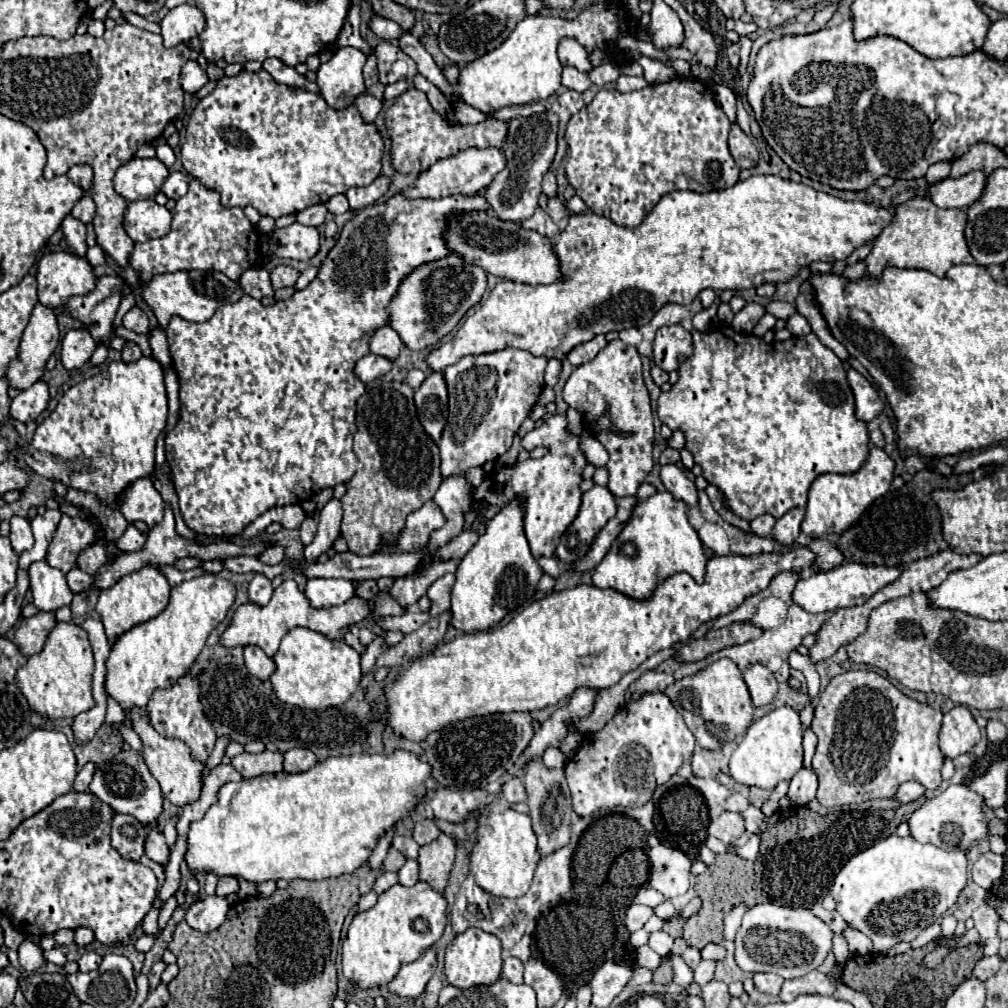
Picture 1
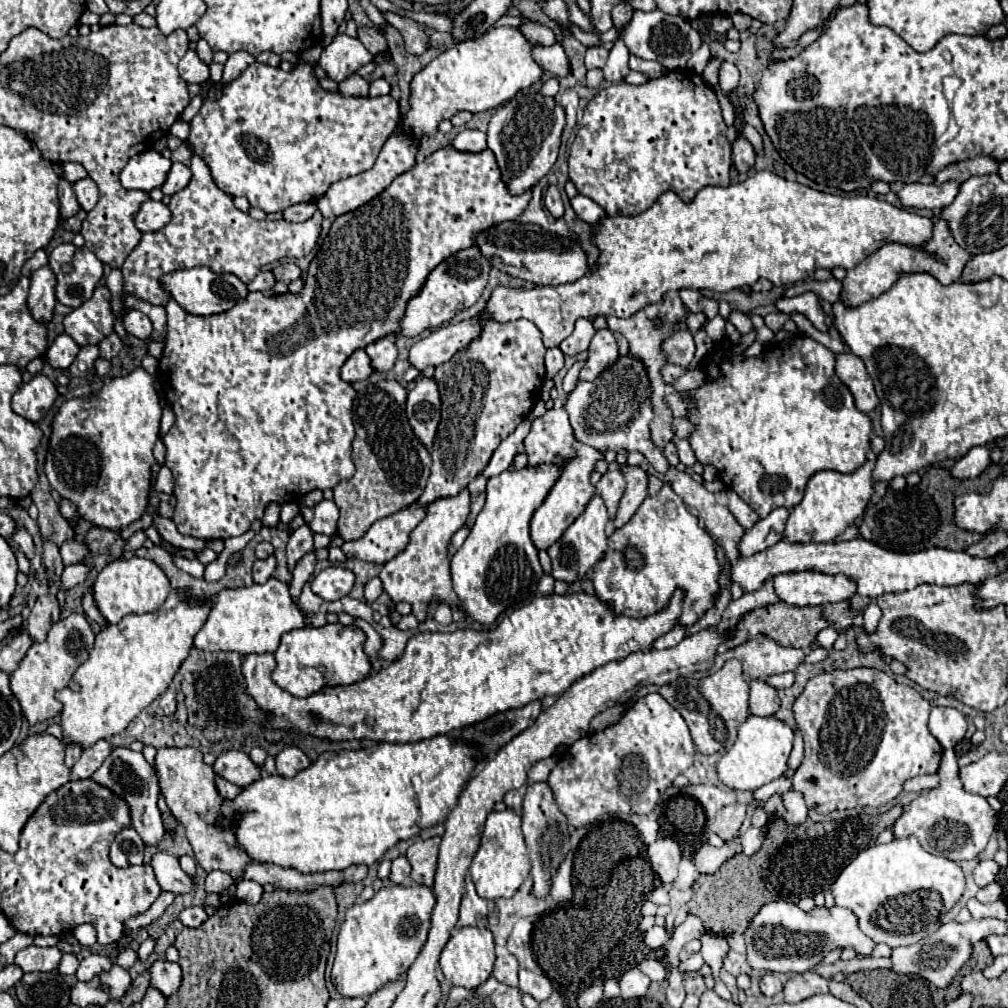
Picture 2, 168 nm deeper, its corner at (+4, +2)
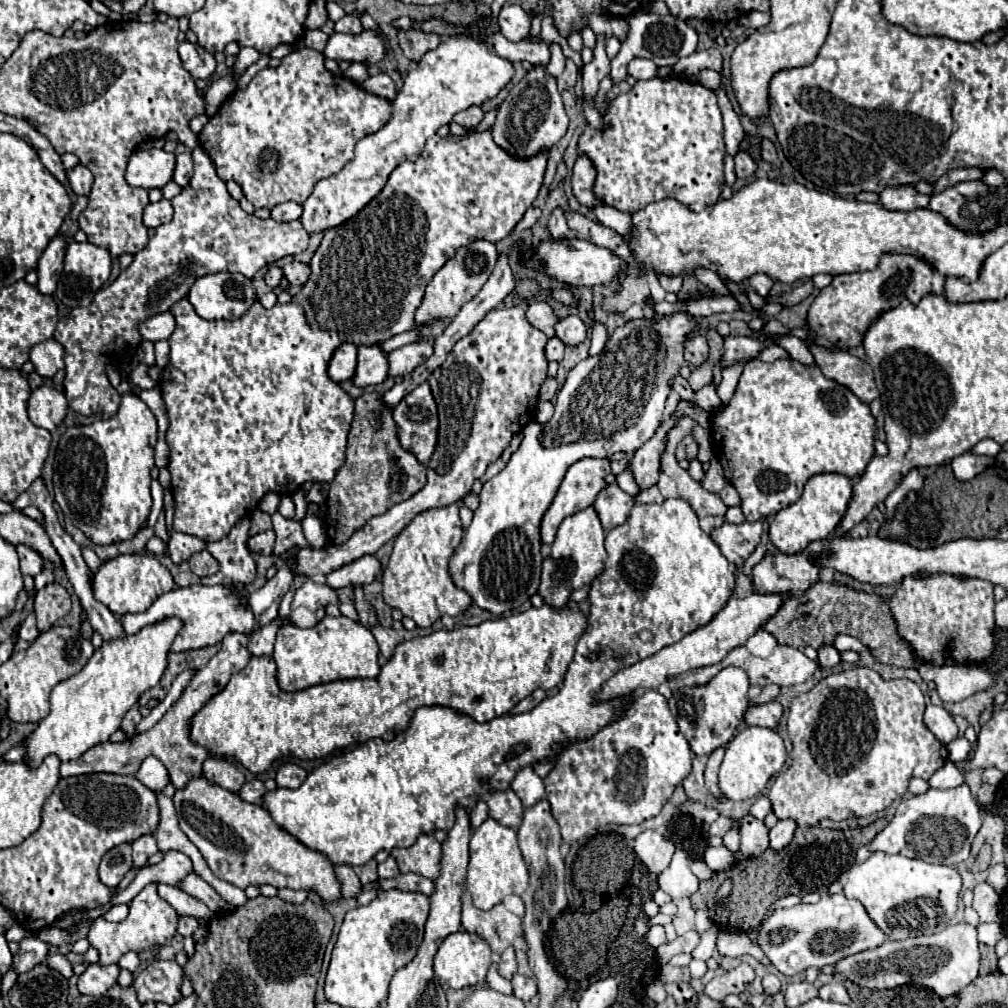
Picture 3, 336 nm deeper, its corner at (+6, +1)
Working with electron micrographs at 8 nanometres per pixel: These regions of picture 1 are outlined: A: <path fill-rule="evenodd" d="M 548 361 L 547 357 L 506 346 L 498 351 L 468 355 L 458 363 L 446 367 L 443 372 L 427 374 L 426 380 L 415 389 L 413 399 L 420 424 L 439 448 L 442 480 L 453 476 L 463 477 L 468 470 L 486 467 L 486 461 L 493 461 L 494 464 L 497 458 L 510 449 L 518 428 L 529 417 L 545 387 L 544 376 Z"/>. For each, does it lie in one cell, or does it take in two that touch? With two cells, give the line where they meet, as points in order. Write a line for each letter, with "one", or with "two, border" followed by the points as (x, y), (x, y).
A: two, border (442, 372), (441, 375), (445, 382), (448, 398), (448, 412), (437, 444)

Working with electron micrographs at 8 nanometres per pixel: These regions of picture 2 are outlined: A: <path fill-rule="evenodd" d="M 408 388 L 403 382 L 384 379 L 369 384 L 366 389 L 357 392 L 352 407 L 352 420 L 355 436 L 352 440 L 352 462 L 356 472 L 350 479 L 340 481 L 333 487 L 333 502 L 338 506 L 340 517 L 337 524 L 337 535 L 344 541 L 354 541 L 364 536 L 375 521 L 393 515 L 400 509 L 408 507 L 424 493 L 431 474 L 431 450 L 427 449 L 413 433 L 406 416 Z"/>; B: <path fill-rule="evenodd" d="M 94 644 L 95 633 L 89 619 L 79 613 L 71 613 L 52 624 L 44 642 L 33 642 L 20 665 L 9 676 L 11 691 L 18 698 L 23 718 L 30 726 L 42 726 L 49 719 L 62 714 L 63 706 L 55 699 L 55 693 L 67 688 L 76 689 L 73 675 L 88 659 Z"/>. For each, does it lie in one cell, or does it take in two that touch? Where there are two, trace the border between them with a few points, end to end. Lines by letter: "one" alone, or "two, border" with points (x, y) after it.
A: one
B: one

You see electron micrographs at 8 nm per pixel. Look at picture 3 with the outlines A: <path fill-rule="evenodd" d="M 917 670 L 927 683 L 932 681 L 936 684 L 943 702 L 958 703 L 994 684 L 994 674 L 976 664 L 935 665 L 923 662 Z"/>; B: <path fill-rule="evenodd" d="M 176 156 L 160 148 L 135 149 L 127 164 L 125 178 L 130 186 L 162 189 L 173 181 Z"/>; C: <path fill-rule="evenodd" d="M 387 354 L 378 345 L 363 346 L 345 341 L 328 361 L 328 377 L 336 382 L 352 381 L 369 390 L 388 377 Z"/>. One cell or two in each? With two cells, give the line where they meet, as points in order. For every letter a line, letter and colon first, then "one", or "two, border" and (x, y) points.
A: one
B: one
C: two, border (358, 346), (356, 348), (355, 370), (351, 380)

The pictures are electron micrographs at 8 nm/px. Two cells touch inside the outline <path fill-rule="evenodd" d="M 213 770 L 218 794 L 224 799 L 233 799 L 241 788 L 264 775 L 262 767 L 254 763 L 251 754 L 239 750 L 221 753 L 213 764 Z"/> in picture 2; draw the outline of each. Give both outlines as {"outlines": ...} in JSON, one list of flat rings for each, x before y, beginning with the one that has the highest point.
{"outlines":[[[239,750,221,753,213,764,213,770,241,788,254,783,264,775,262,767,254,763,251,754]],[[218,773,214,774,214,781,218,794,224,799,233,799,233,797,236,797,236,795,240,793,241,787,237,787,234,783,230,783,230,781,224,779,221,775,218,775]]]}

